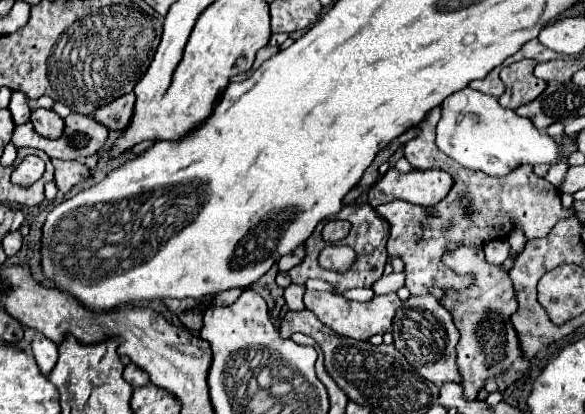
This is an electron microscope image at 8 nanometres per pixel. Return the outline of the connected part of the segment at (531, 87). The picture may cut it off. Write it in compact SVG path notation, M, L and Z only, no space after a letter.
M523 59L501 69L501 81L507 87L505 93L499 97L501 107L517 109L539 97L539 93L545 89L545 81L533 75L535 65L537 61Z

